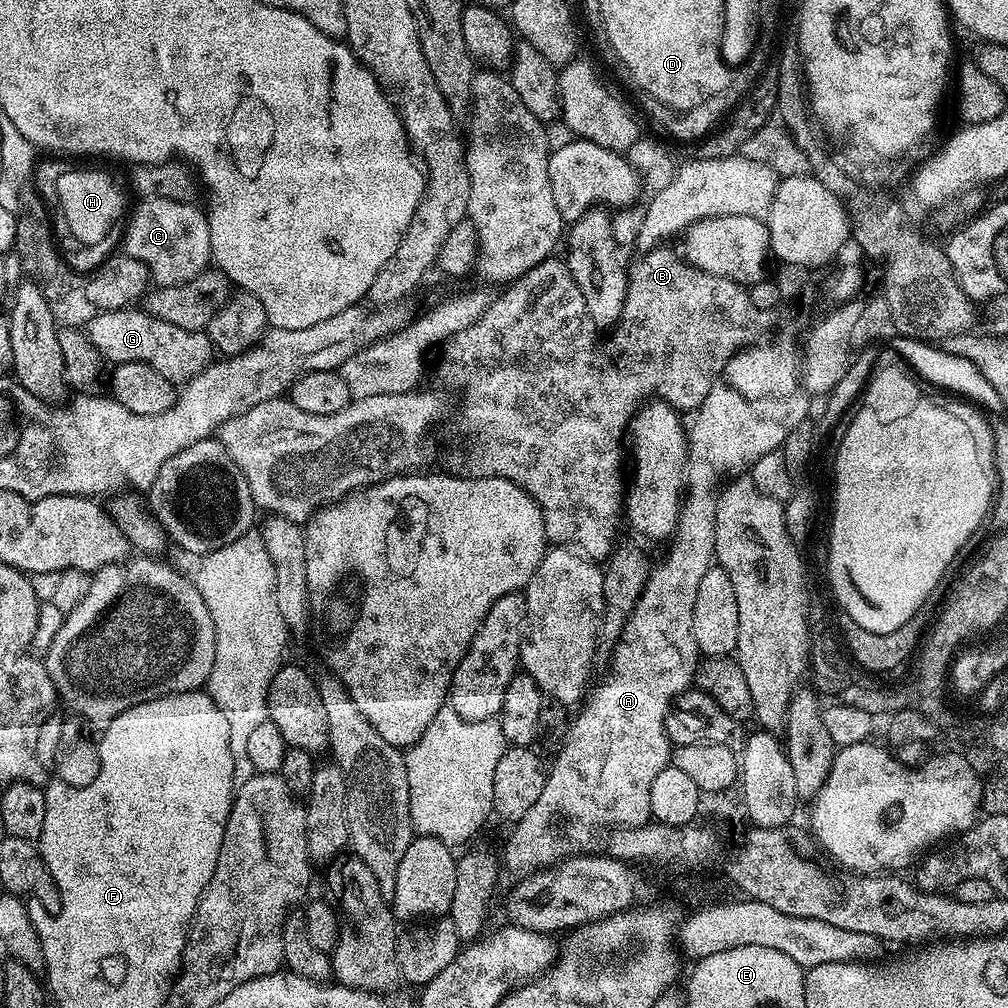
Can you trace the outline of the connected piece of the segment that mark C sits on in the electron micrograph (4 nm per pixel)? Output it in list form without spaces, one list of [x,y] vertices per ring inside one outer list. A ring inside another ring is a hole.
[[[149,196],[127,217],[128,226],[123,233],[122,248],[127,255],[147,265],[151,279],[161,288],[181,284],[209,267],[212,260],[210,238],[212,228],[207,215],[196,209],[195,203],[183,204],[170,198]]]

